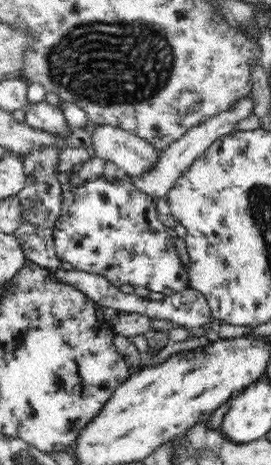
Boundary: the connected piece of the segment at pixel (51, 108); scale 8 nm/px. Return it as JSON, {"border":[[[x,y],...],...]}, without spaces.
{"border":[[[42,100],[28,103],[24,109],[24,121],[34,129],[45,129],[50,133],[68,133],[69,123],[59,106]]]}

